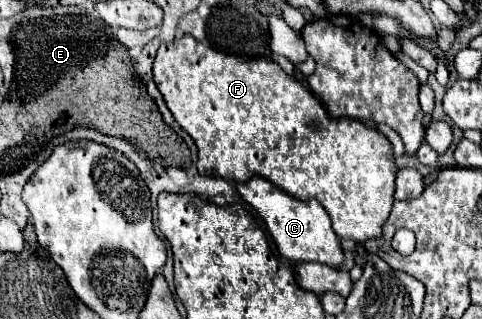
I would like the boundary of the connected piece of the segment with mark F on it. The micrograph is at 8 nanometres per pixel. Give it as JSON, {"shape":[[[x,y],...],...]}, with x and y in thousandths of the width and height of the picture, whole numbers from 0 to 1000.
{"shape":[[[382,110],[349,141],[332,141],[324,191],[320,191],[320,254],[332,279],[332,292],[340,298],[340,317],[349,329],[349,342],[357,348],[357,361],[365,367],[365,379],[373,386],[373,398],[402,436],[402,448],[411,455],[411,536],[415,549],[456,549],[465,561],[481,561],[490,574],[515,567],[523,549],[539,549],[556,567],[564,567],[573,586],[581,586],[585,599],[593,599],[598,611],[610,611],[614,624],[656,624],[668,636],[668,649],[680,661],[685,687],[689,687],[689,718],[705,749],[726,749],[739,762],[759,762],[763,749],[780,749],[793,743],[793,705],[801,699],[801,687],[809,680],[809,649],[817,636],[817,561],[826,542],[826,524],[817,511],[817,486],[813,486],[813,455],[805,448],[805,436],[784,417],[772,398],[759,398],[755,386],[739,379],[739,373],[722,373],[722,367],[685,367],[676,335],[651,304],[651,292],[643,279],[635,279],[627,260],[618,260],[614,248],[598,241],[568,191],[548,191],[548,185],[523,185],[523,191],[498,191],[485,172],[469,172],[456,160],[444,160],[440,147],[407,129],[394,110]]]}

